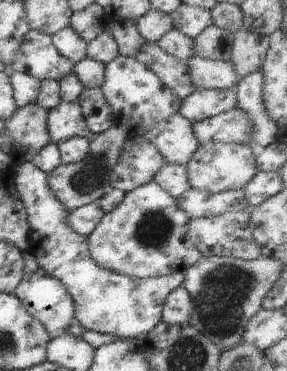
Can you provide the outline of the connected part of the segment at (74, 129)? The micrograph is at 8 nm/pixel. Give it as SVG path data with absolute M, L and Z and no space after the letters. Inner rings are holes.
M61 101L53 110L48 110L48 124L51 143L57 144L70 138L92 135L87 130L81 107L74 102Z

